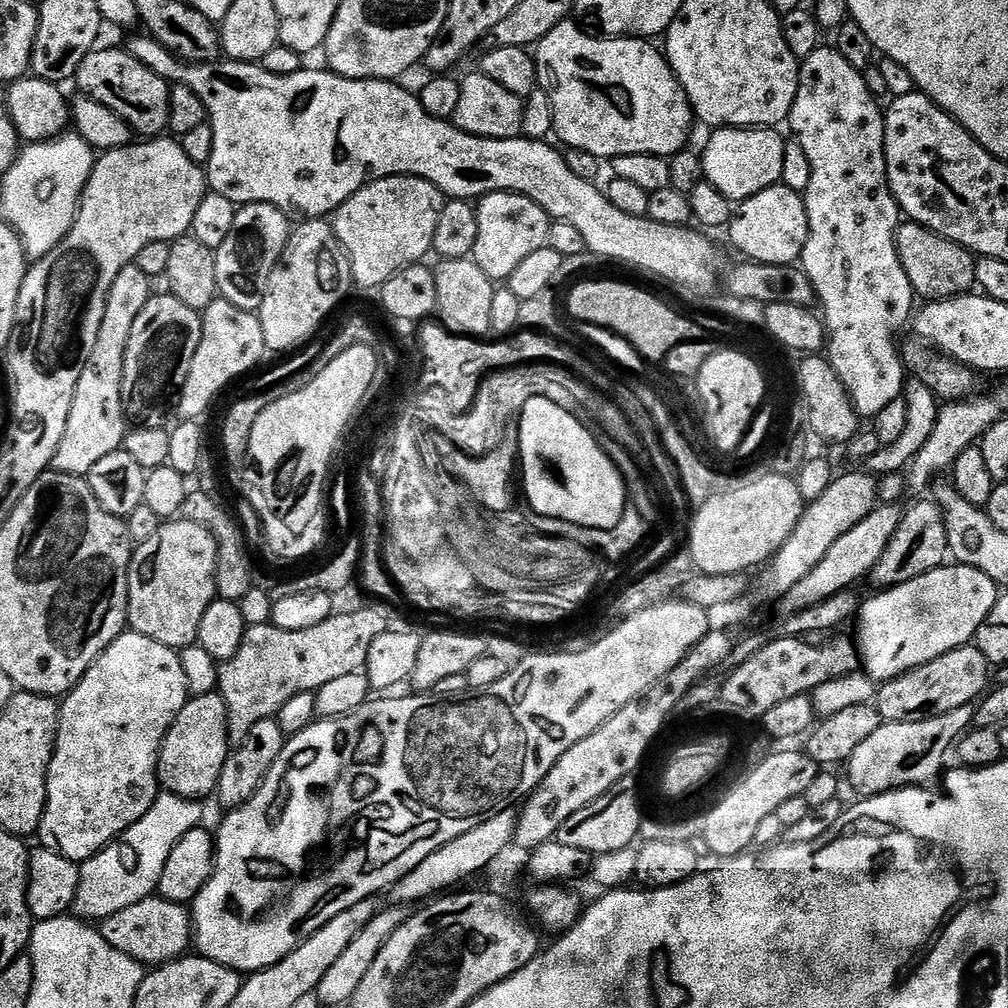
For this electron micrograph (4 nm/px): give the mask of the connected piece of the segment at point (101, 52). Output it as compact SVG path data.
M100 46L89 52L76 69L74 84L84 91L81 93L87 99L102 102L102 106L121 116L132 127L133 133L140 135L141 132L141 137L156 138L167 129L169 81L142 66L142 62L138 62L138 58L131 56L123 47Z

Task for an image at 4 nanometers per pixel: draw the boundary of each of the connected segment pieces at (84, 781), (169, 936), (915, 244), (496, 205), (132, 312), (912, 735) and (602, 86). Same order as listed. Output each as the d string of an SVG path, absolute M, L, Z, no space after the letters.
M131 630L121 632L116 637L115 642L89 666L86 674L74 685L71 692L63 697L60 704L60 725L56 731L56 749L52 751L52 761L48 767L48 797L38 833L39 843L43 847L49 848L51 852L56 852L62 858L83 862L98 855L102 849L120 837L127 828L134 826L134 822L138 822L138 818L142 818L146 814L146 810L150 810L150 806L156 800L158 795L156 760L160 757L160 744L164 741L169 726L178 718L178 714L189 699L186 674L182 674L182 662L177 649L162 646L162 642L154 642L154 638L146 638Z
M159 894L148 896L118 914L110 914L99 921L100 937L114 950L136 960L141 966L159 966L170 960L178 960L189 951L194 940L192 917L189 909L182 904L164 900Z
M901 223L896 229L896 253L902 262L902 270L906 270L906 278L910 278L913 293L917 297L925 296L925 301L948 300L951 296L962 296L973 291L977 257L921 224Z
M495 192L481 196L475 205L478 222L478 238L474 242L471 259L482 270L486 270L493 282L507 282L519 264L534 250L545 247L548 243L548 225L550 217L538 202L530 202L522 194L513 192Z
M133 262L127 264L121 270L118 278L114 278L114 282L110 286L110 294L106 298L106 314L102 314L102 328L98 330L98 342L94 342L94 350L90 354L88 364L82 366L82 378L78 378L78 386L74 390L74 402L70 406L70 418L66 418L66 434L62 434L62 442L58 442L58 454L54 454L54 458L52 459L52 468L55 471L62 474L70 474L71 476L87 477L88 472L94 470L94 466L98 466L98 462L102 462L102 458L106 458L106 454L114 454L123 449L126 417L124 407L122 406L122 370L124 369L124 359L126 358L126 346L130 342L130 330L134 330L134 318L138 318L138 314L142 314L142 306L146 306L146 302L154 292L154 289L148 284L151 284L150 278L146 274L142 274L142 270L138 270L138 266Z
M970 703L958 710L950 710L946 714L922 722L881 723L880 728L874 730L874 734L870 734L870 738L866 738L866 742L859 744L858 750L854 750L854 754L850 754L846 765L849 786L857 792L857 797L867 798L869 796L881 796L899 788L915 788L927 785L931 781L928 780L931 776L937 775L936 777L939 777L941 775L942 769L945 767L945 765L943 766L944 755L947 752L949 755L950 749L956 741L972 727L975 713L976 704Z
M565 22L554 26L554 30L550 30L550 34L546 34L546 38L542 38L540 43L535 45L535 59L543 67L545 64L552 71L552 80L556 83L553 88L550 88L552 131L555 139L558 138L564 143L563 147L565 149L586 150L597 158L611 158L613 156L625 156L626 154L654 154L655 156L671 158L687 145L684 143L688 140L688 127L694 124L694 117L691 108L688 106L688 99L684 97L684 91L680 89L680 83L678 83L672 68L668 65L663 51L659 47L651 48L648 44L651 43L644 38L601 38L599 35L589 34L587 31L582 30L579 23Z

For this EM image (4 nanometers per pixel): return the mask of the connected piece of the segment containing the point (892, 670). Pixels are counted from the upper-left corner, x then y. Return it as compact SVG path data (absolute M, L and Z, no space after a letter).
M952 562L930 570L910 582L895 584L893 588L885 588L875 594L877 596L861 603L858 619L855 621L854 643L860 654L859 667L864 675L875 682L883 682L906 674L926 662L934 662L934 658L942 658L942 654L953 652L956 648L971 645L976 639L976 631L982 626L982 622L986 622L990 610L994 610L998 599L998 585L986 578L982 570Z

